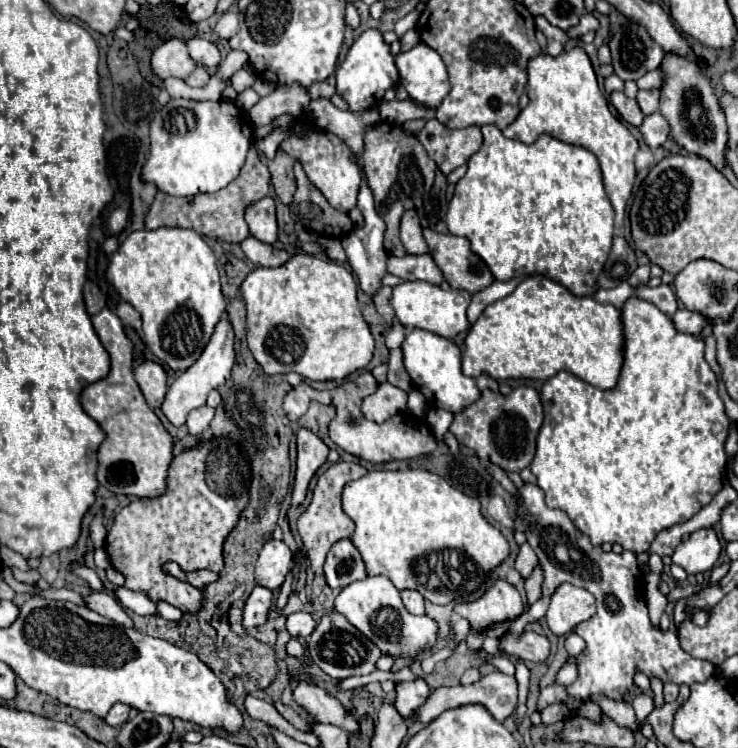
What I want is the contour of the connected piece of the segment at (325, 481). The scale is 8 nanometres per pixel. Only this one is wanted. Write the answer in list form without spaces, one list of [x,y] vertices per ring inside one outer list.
[[[336,462],[318,478],[312,502],[308,504],[304,514],[298,518],[298,534],[304,542],[304,548],[306,548],[306,554],[308,554],[308,560],[310,560],[314,574],[322,574],[322,566],[324,566],[324,560],[326,560],[330,546],[342,538],[352,536],[354,522],[344,514],[342,504],[340,504],[340,496],[342,496],[342,488],[346,482],[362,478],[366,472],[368,470],[356,462]]]

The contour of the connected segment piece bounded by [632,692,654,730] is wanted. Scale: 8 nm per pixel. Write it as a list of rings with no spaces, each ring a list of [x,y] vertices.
[[[638,694],[634,700],[632,700],[632,706],[634,706],[634,712],[636,712],[636,722],[638,722],[638,730],[640,730],[640,724],[644,722],[644,718],[654,710],[654,702],[652,702],[652,696],[648,694]]]

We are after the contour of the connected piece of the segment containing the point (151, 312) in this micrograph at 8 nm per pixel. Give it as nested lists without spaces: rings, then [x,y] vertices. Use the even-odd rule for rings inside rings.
[[[158,228],[132,232],[112,256],[106,278],[112,282],[120,298],[140,312],[142,332],[148,348],[160,362],[164,362],[172,370],[184,372],[198,360],[214,332],[214,326],[226,310],[226,300],[220,288],[220,274],[216,268],[216,256],[204,242],[204,238],[194,230]]]

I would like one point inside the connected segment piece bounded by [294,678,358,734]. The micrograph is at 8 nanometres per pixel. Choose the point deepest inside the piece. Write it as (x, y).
(320, 705)

